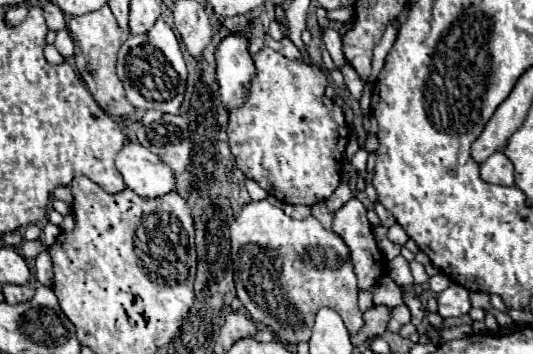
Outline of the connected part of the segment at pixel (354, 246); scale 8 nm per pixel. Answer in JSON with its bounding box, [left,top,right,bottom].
[334,197,384,289]

